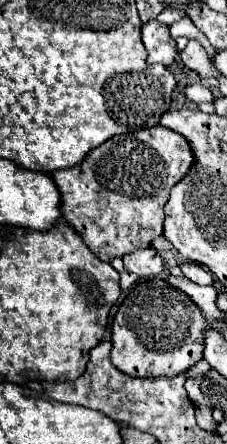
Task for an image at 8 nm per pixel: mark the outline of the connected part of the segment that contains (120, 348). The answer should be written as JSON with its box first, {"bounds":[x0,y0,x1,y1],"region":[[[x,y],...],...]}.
{"bounds":[110,278,210,378],"region":[[[160,278],[138,282],[120,304],[114,318],[114,330],[110,336],[112,364],[120,372],[138,378],[178,376],[202,360],[202,332],[208,328],[210,326],[202,318],[200,308],[174,286]]]}

